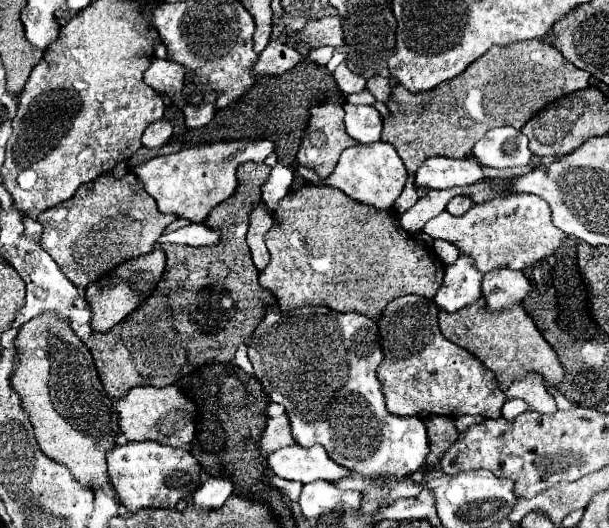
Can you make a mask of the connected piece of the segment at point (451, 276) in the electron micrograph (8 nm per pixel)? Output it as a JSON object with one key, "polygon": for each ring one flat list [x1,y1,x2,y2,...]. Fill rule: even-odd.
{"polygon":[[458,258,456,264,446,266,444,282,434,296,434,304,444,312,456,312,480,298,482,274,474,270,470,258]]}

